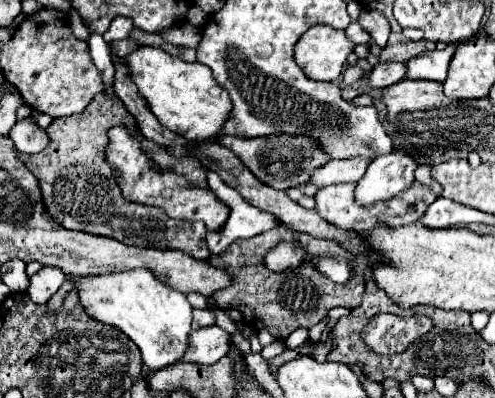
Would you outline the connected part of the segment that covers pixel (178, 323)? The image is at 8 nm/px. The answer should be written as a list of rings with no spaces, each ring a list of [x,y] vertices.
[[[149,269],[113,271],[87,277],[71,275],[69,279],[79,291],[81,305],[89,313],[89,317],[123,331],[139,347],[143,363],[151,371],[179,363],[181,355],[187,349],[187,335],[191,331],[193,309],[185,293],[169,289]]]

